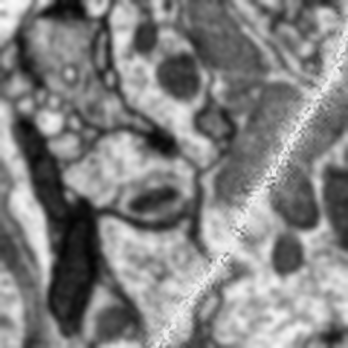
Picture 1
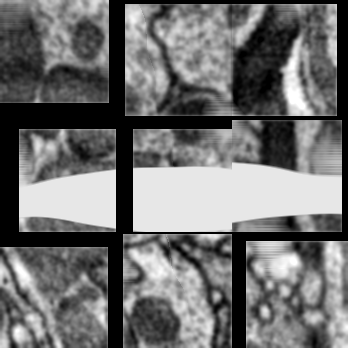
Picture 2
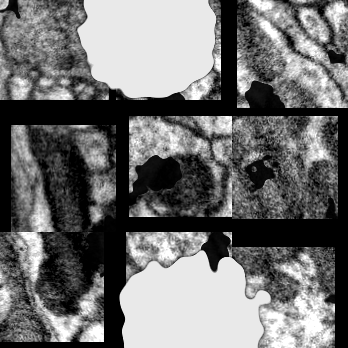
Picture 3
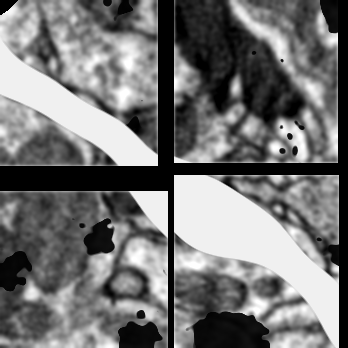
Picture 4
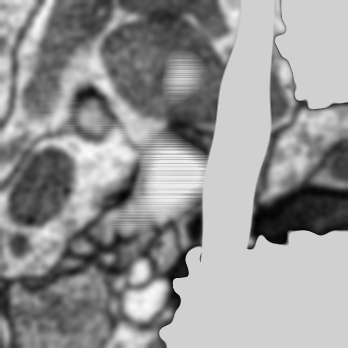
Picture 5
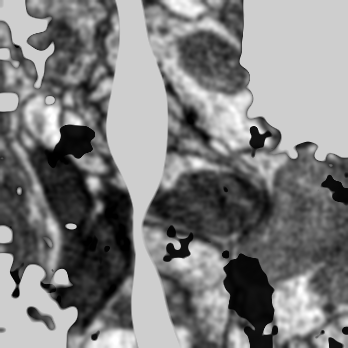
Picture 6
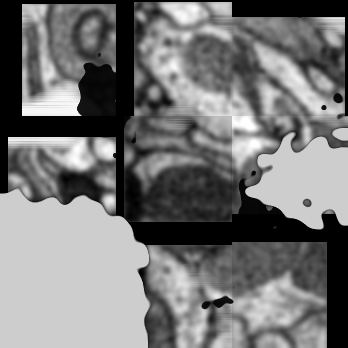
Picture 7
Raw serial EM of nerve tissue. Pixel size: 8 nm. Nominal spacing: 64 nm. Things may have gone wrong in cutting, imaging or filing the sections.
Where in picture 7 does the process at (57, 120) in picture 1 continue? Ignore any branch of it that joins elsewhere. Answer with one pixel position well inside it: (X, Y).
(106, 149)

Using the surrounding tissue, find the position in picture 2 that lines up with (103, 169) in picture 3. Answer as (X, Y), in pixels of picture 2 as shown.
(238, 156)

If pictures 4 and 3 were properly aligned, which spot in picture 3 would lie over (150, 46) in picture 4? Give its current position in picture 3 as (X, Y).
(143, 258)

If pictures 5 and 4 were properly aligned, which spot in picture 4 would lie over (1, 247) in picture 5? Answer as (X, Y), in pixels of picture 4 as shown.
(275, 301)

